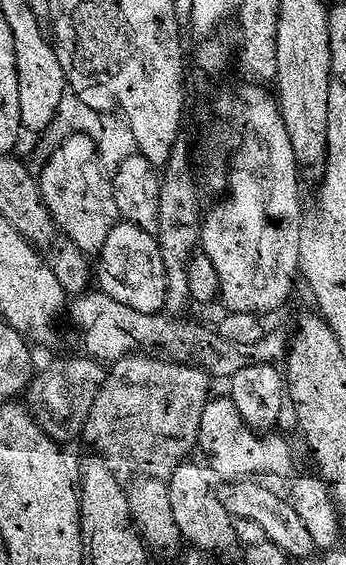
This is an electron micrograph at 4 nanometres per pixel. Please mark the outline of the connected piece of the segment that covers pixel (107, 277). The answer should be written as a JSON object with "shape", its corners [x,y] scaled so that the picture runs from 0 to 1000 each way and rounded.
{"shape":[[[329,396],[324,407],[312,407],[312,421],[301,421],[301,435],[277,450],[277,503],[312,527],[335,527],[335,535],[358,535],[358,542],[382,542],[382,549],[405,549],[405,556],[465,554],[480,545],[480,480],[474,457],[462,457],[454,416],[405,407],[390,396]]]}

